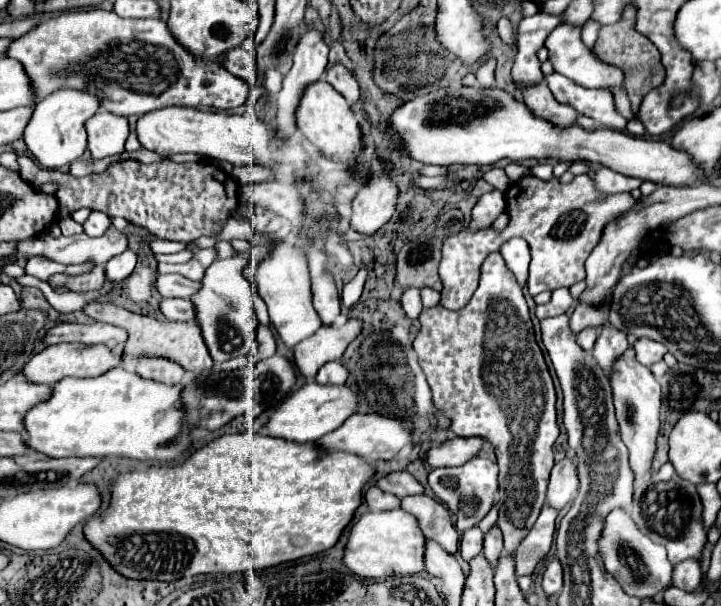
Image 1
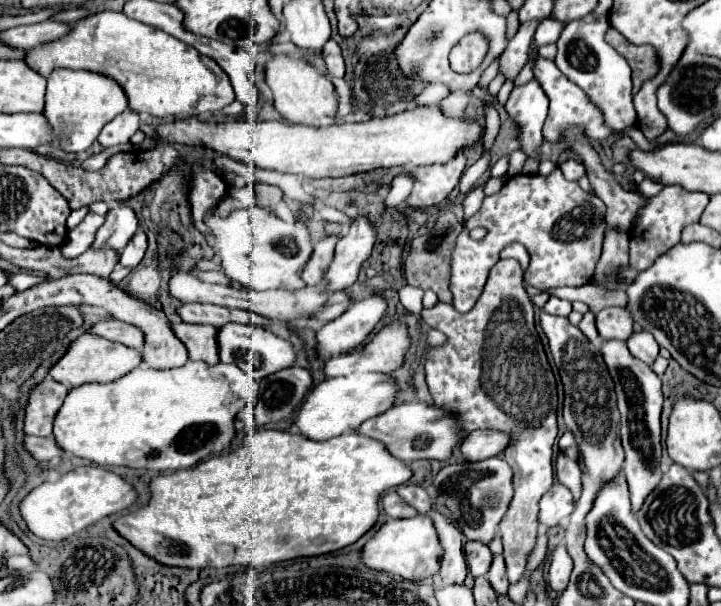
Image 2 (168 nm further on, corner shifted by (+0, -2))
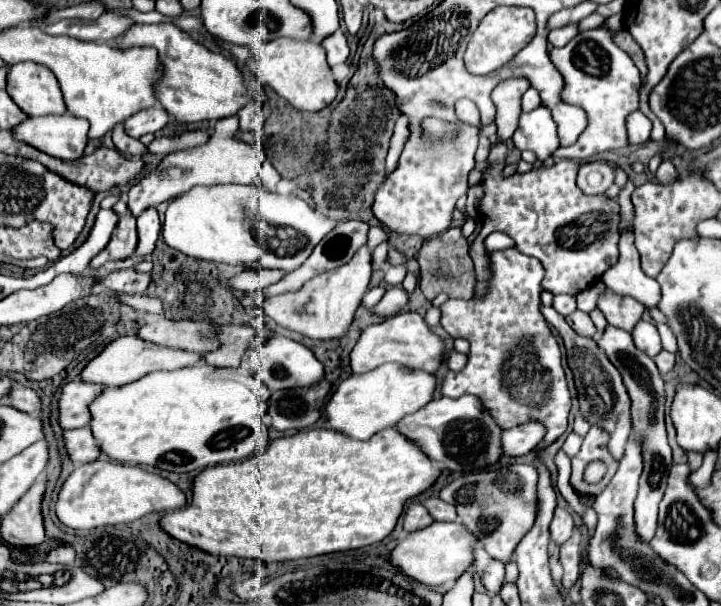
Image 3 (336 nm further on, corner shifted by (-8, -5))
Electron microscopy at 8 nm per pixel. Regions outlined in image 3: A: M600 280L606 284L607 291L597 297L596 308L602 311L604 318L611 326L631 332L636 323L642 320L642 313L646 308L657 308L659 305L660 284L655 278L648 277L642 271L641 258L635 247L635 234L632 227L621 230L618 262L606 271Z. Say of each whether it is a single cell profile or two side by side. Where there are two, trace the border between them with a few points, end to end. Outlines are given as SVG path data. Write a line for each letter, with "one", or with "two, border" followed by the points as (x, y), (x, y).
A: two, border (607, 291), (610, 290), (633, 296), (647, 307)

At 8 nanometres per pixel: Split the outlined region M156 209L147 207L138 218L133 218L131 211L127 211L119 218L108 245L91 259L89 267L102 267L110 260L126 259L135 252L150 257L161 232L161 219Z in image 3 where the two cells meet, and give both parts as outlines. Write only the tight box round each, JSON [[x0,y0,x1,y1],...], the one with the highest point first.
[[135,207,161,257],[89,210,137,267]]

